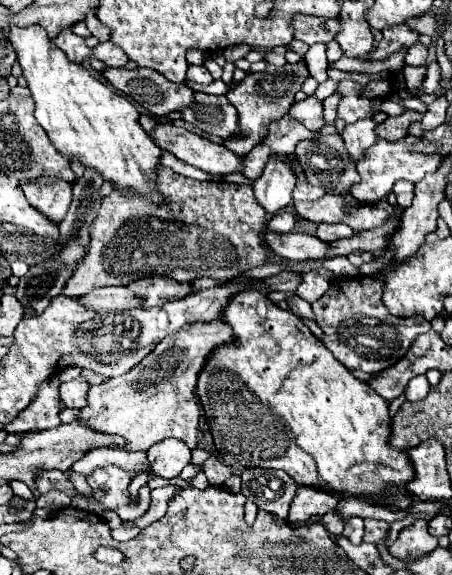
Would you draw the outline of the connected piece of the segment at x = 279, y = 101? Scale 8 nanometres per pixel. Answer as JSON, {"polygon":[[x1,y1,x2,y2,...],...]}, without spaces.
{"polygon":[[301,58,297,64,281,66,281,70,277,66,265,66,263,72,255,72,255,74,245,76,245,80,237,88,229,90,227,98,239,112,239,126,241,126,243,136,225,140,225,148,235,152,237,156,245,158,267,136,269,122,277,120,277,118,283,118,287,114,287,108,291,108,291,104,293,104,295,92,301,90,307,76,309,76,307,64]]}

